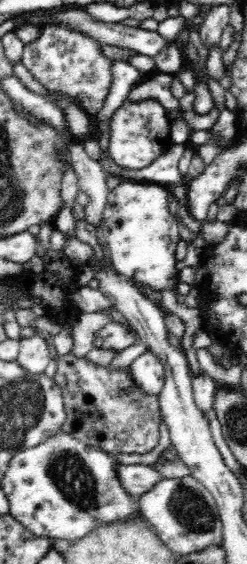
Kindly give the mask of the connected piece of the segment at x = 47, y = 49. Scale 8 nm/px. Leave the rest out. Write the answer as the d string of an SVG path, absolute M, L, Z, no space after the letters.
M47 23L38 27L38 31L39 35L34 40L24 44L23 66L49 91L68 96L86 115L95 118L113 86L113 59L108 58L103 51L103 43L97 37L87 35L85 31L69 27L67 23Z

